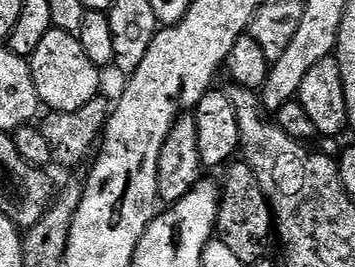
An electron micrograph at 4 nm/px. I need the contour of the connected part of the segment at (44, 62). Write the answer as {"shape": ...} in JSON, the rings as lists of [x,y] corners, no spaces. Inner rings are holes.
{"shape":[[[56,29],[49,31],[47,37],[43,37],[43,41],[39,41],[39,49],[35,49],[35,53],[28,56],[28,60],[31,77],[35,81],[38,100],[44,106],[46,103],[50,112],[78,111],[83,109],[83,105],[87,105],[87,101],[98,98],[100,91],[97,90],[101,87],[102,72],[93,64],[91,57],[87,57],[87,53],[83,53],[83,45],[77,40],[74,32]]]}

